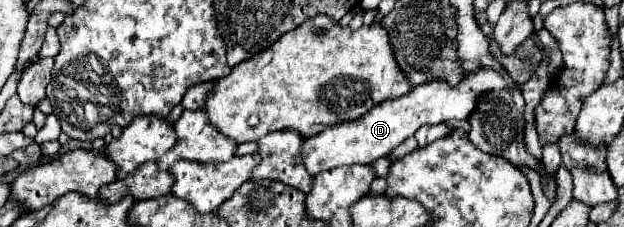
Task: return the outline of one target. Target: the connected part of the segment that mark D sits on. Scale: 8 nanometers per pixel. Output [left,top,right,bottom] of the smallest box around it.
[302,69,506,177]

